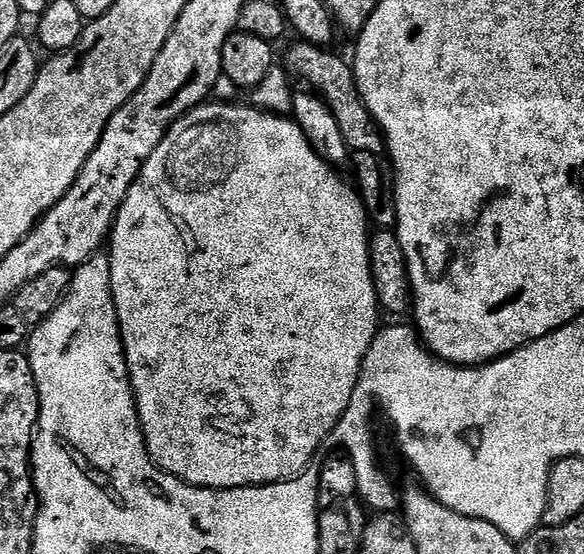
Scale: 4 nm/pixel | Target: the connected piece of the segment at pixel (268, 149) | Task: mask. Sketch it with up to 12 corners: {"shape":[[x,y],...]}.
{"shape":[[203,102],[110,229],[144,442],[293,480],[380,331],[293,119]]}

